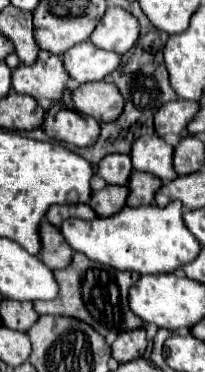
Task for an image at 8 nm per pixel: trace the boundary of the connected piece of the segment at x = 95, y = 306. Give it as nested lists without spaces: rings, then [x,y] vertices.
[[[76,252],[72,264],[64,270],[56,270],[54,278],[60,284],[60,294],[56,300],[50,302],[34,302],[34,308],[40,316],[52,314],[52,316],[78,318],[108,340],[116,338],[122,332],[146,326],[140,318],[136,318],[136,314],[130,310],[128,304],[128,288],[138,280],[136,272],[120,272]]]

